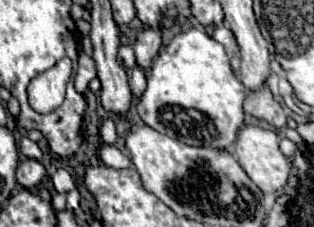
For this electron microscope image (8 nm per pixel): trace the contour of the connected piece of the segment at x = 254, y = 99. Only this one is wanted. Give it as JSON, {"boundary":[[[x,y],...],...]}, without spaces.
{"boundary":[[[264,84],[258,92],[248,92],[248,98],[244,102],[244,110],[252,116],[256,116],[258,120],[266,120],[276,128],[284,128],[286,126],[286,118],[288,114],[282,110],[282,106],[274,100],[270,88]]]}

